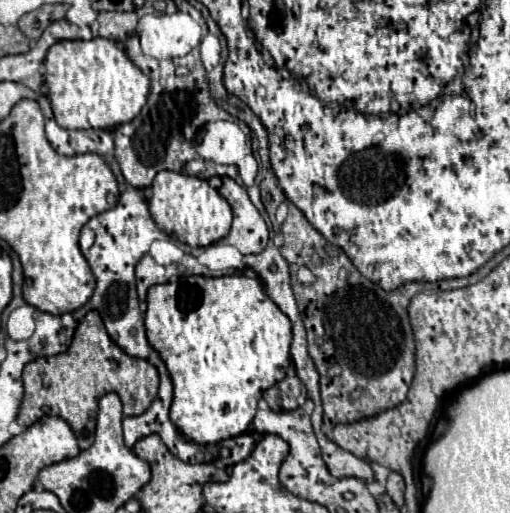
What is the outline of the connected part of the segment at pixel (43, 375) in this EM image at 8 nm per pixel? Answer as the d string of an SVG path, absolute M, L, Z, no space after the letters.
M91 310L79 322L67 352L49 358L37 358L23 368L23 388L25 396L19 406L17 424L27 428L45 414L59 416L71 426L79 448L87 450L95 438L93 418L97 414L99 398L107 392L117 392L123 402L125 416L143 414L157 396L159 374L151 362L125 354L109 338L99 314Z

